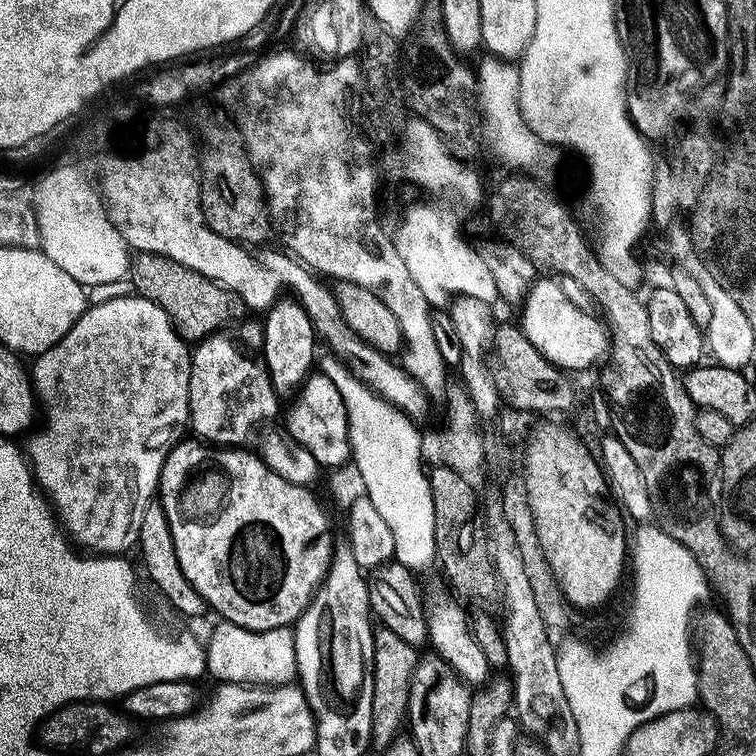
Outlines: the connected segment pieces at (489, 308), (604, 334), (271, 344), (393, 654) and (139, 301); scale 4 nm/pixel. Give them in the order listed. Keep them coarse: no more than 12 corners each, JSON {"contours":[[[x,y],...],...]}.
{"contours":[[[461,295],[448,315],[463,348],[467,399],[483,421],[499,415],[490,359],[493,305]],[[537,279],[522,305],[524,337],[556,368],[607,357],[603,319],[560,284]],[[282,298],[262,339],[276,393],[314,370],[318,335],[304,305]],[[390,629],[376,632],[374,734],[391,748],[405,727],[421,657]],[[89,307],[30,375],[26,455],[77,549],[123,557],[190,424],[166,310]]]}

